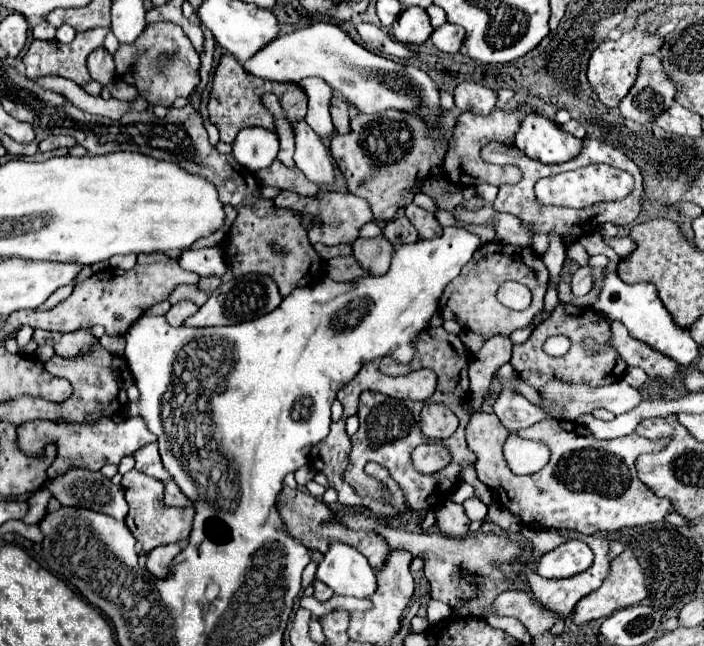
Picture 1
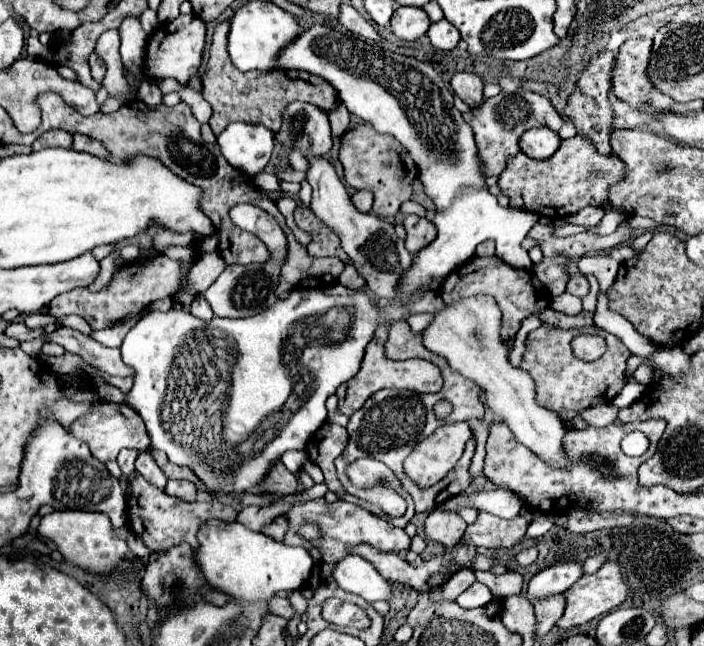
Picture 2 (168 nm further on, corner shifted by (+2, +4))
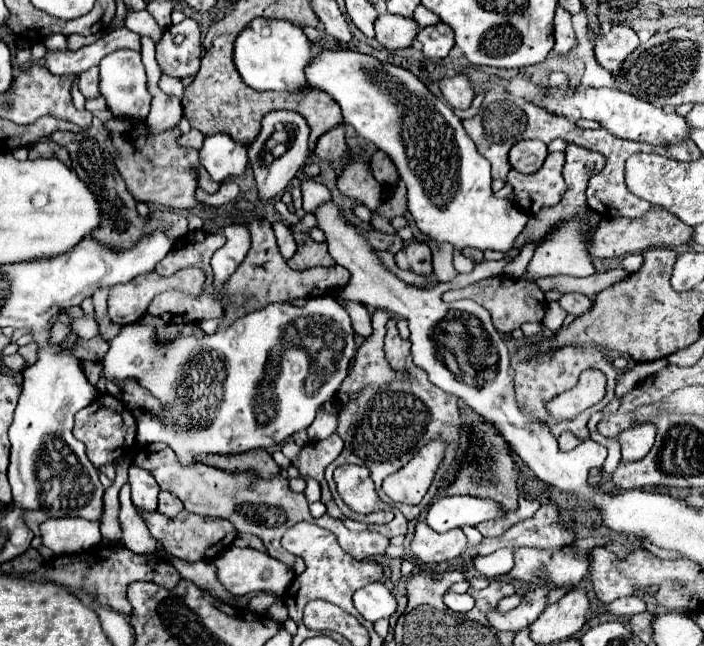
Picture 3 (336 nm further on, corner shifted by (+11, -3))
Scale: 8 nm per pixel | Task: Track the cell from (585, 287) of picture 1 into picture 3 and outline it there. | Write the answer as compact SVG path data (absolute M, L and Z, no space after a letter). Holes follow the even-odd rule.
M569 292L569 294L563 294L561 300L559 300L561 308L567 312L567 314L573 314L573 316L583 316L585 312L591 310L591 300L583 294L577 294L577 292Z

